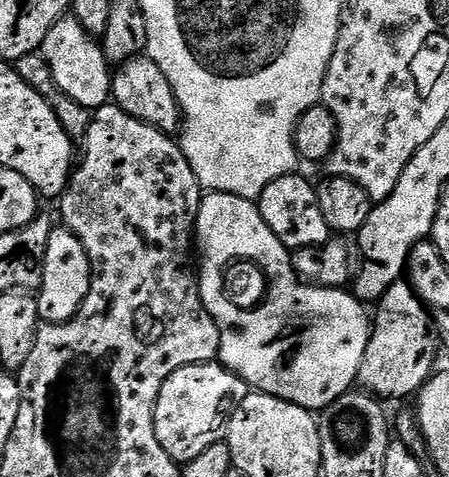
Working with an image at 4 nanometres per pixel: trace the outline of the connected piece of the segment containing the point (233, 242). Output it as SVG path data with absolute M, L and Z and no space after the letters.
M209 192L202 197L201 207L199 208L199 216L197 217L197 228L195 231L195 254L201 257L201 274L199 270L199 289L201 291L201 302L205 306L205 310L213 318L213 323L217 325L217 331L221 334L221 349L219 351L219 362L220 365L224 366L226 370L231 370L233 373L238 374L245 383L248 384L254 391L262 394L270 394L275 396L279 400L287 400L291 404L299 404L305 410L312 410L314 412L320 412L325 409L326 406L330 406L335 400L339 400L339 396L350 393L354 389L355 383L357 382L357 373L363 362L363 356L365 355L365 349L369 343L369 335L371 333L371 318L367 313L365 315L366 307L362 305L360 301L352 293L346 292L341 288L330 288L328 286L315 286L297 277L296 272L293 270L293 259L291 257L291 251L288 246L279 240L271 228L267 228L267 222L263 220L261 215L261 209L257 207L256 201L251 198L244 198L243 196L235 196L234 194L219 194L216 192Z

